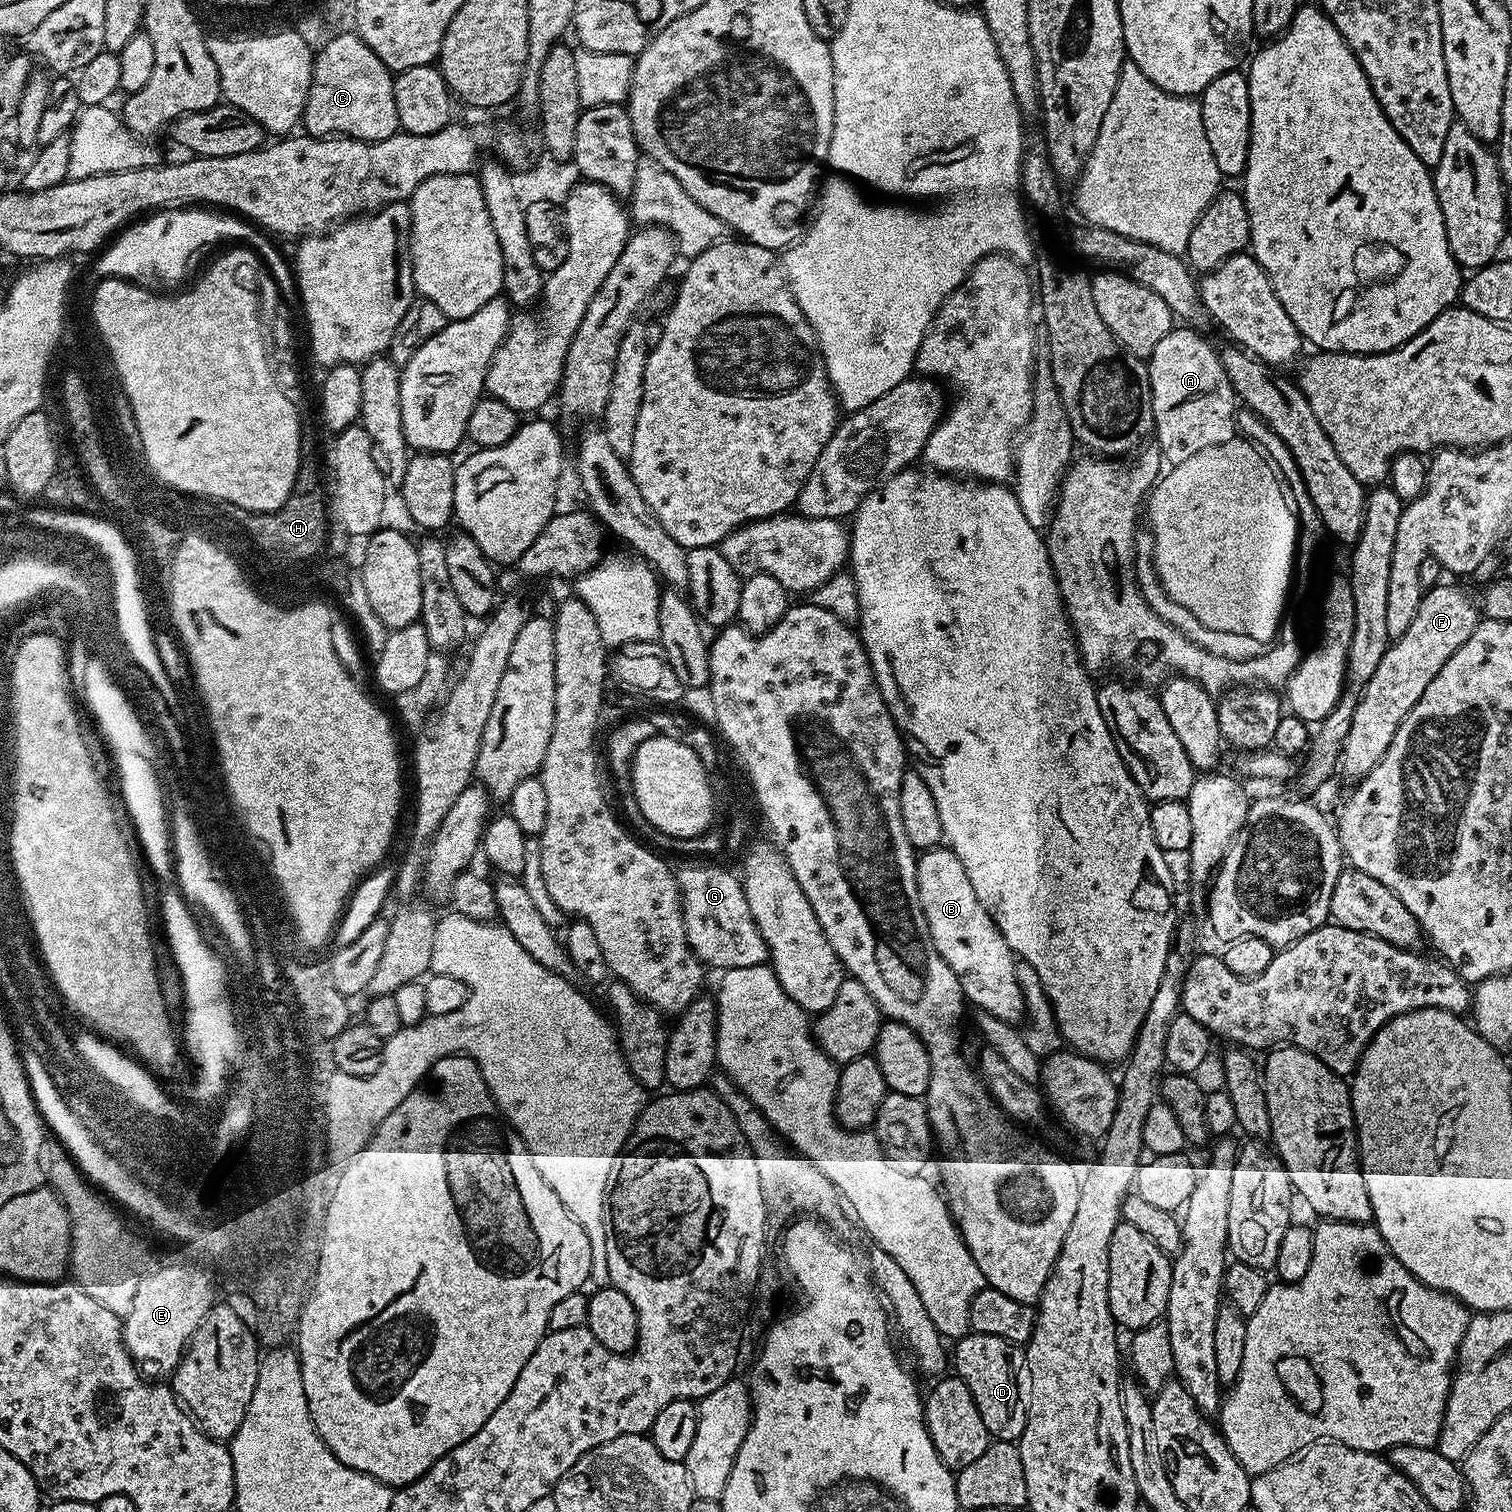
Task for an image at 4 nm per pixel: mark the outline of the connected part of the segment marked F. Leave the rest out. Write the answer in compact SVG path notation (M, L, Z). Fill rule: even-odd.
M1444 587L1427 589L1421 595L1414 622L1410 622L1410 630L1406 630L1406 634L1395 637L1394 643L1386 650L1382 662L1378 662L1378 670L1374 670L1374 674L1368 679L1368 685L1359 693L1350 730L1346 734L1344 745L1340 748L1338 761L1338 772L1341 772L1346 779L1352 780L1351 782L1363 780L1366 774L1370 774L1370 770L1374 770L1374 766L1378 766L1390 742L1394 742L1394 734L1398 726L1404 721L1406 714L1414 710L1414 702L1422 698L1422 690L1426 690L1426 686L1434 682L1434 674L1438 674L1438 670L1446 666L1454 650L1458 650L1458 646L1462 646L1462 642L1466 642L1466 638L1470 638L1470 634L1474 634L1474 630L1480 625L1482 613L1477 601L1475 599L1472 601L1460 588Z

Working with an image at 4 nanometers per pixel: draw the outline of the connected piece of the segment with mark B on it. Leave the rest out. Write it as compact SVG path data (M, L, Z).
M937 846L919 853L916 885L930 938L946 966L954 970L965 1001L969 1005L977 1004L979 1011L994 1014L1002 1022L1019 1025L1025 1019L1026 1009L1016 977L1017 957L982 902L978 902L978 894L974 894L974 886L970 886L970 878L966 878L966 870L951 848Z

